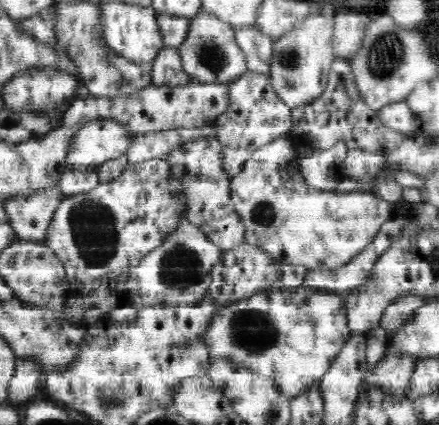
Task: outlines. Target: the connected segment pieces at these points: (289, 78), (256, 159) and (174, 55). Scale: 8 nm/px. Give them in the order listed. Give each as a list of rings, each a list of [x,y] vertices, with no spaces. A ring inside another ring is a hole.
[[[320,14],[307,15],[273,42],[270,82],[277,95],[290,109],[312,103],[326,90],[331,64],[337,58],[331,43],[332,30],[332,20]]]
[[[282,135],[251,153],[242,170],[231,178],[231,200],[243,222],[244,242],[272,254],[274,259],[286,264],[300,264],[309,270],[338,268],[350,262],[374,240],[382,224],[390,218],[393,203],[381,199],[375,193],[368,194],[368,191],[334,194],[334,191],[312,188],[300,173],[300,158],[292,141]]]
[[[164,47],[157,58],[151,64],[151,79],[156,86],[184,86],[188,81],[194,81],[189,74],[186,74],[182,66],[181,58],[176,47]]]

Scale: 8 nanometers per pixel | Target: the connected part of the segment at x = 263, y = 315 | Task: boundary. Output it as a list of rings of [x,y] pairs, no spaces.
[[[306,286],[294,288],[294,290],[290,290],[290,288],[268,290],[266,294],[260,292],[260,294],[254,294],[254,296],[246,298],[246,300],[238,300],[238,304],[228,304],[228,306],[224,306],[224,308],[212,318],[210,328],[204,330],[204,332],[210,332],[210,340],[206,340],[206,348],[208,348],[210,352],[216,352],[214,356],[217,356],[217,358],[218,356],[220,356],[220,358],[232,358],[234,361],[244,361],[246,367],[252,369],[253,372],[261,373],[262,376],[273,377],[273,380],[276,381],[276,387],[282,392],[282,395],[288,399],[293,399],[303,392],[308,392],[310,386],[321,382],[321,378],[325,375],[327,369],[330,368],[331,361],[338,356],[351,331],[347,325],[347,311],[344,298],[333,293],[312,290],[312,288],[306,288]]]

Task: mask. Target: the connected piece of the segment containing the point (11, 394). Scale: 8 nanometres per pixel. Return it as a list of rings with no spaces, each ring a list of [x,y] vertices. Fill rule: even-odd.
[[[18,357],[14,376],[8,384],[8,401],[28,402],[38,392],[38,380],[43,379],[40,365],[34,359]]]

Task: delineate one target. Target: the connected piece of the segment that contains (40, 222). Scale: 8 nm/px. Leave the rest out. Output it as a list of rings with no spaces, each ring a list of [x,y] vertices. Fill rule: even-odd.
[[[58,181],[49,190],[36,189],[29,195],[8,197],[3,206],[18,240],[44,242],[62,198],[65,196]]]

